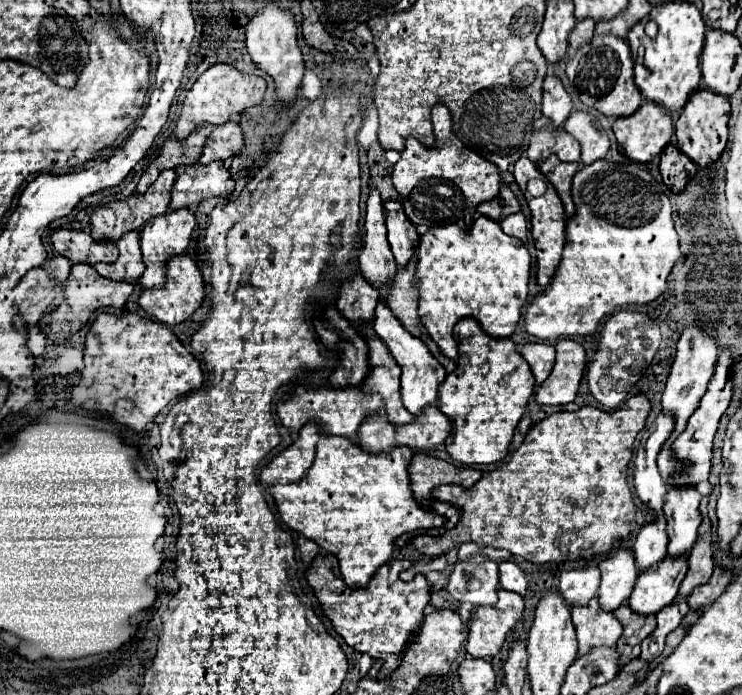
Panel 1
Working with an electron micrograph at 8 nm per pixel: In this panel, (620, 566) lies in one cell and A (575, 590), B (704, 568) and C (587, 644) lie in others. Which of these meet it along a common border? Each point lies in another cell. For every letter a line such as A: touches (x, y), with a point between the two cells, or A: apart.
A: touches (599, 580)
B: apart
C: touches (602, 607)

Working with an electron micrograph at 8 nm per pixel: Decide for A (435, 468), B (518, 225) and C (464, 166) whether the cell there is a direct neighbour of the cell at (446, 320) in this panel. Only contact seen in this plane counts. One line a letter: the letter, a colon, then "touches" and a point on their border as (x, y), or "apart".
A: apart
B: touches (504, 231)
C: touches (446, 224)

